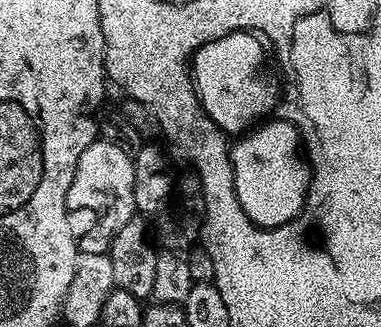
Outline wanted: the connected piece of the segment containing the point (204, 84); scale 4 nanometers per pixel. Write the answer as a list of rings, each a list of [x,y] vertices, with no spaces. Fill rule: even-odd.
[[[239,30],[208,41],[193,54],[190,72],[200,104],[207,112],[208,118],[223,133],[243,133],[262,116],[271,115],[270,112],[276,106],[278,94],[262,72],[264,49],[266,48],[263,41],[255,34]]]

